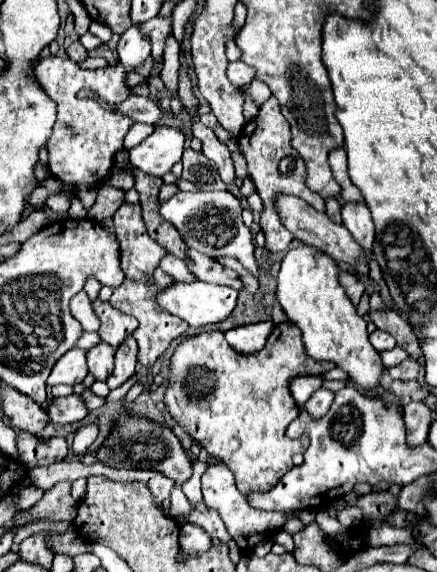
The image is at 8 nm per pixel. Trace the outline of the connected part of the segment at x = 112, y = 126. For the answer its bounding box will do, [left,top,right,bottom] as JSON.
[36,24,152,186]

